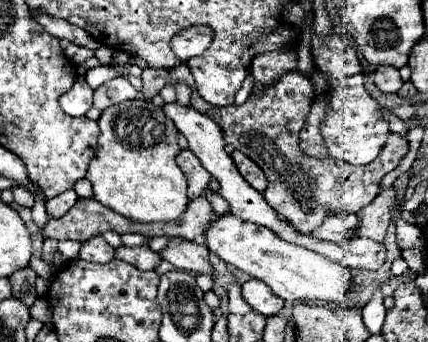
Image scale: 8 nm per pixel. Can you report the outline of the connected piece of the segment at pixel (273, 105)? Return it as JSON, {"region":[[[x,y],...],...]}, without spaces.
{"region":[[[300,71],[286,73],[286,77],[282,77],[282,81],[274,81],[274,85],[266,85],[266,89],[260,89],[260,93],[252,91],[250,97],[246,99],[246,103],[242,103],[242,105],[228,105],[222,109],[214,107],[214,105],[206,105],[206,101],[202,101],[202,97],[198,97],[196,89],[192,89],[192,101],[190,101],[190,105],[194,109],[212,117],[222,127],[226,143],[234,145],[238,151],[248,155],[256,165],[260,165],[260,169],[264,171],[264,175],[268,179],[268,187],[264,191],[266,201],[280,213],[280,217],[290,221],[300,233],[314,233],[314,229],[318,229],[318,225],[322,225],[322,221],[336,211],[354,211],[354,213],[362,211],[378,195],[384,175],[390,173],[400,163],[400,159],[408,153],[408,141],[398,133],[388,133],[388,141],[382,147],[382,153],[368,165],[350,165],[350,163],[338,161],[334,157],[314,159],[314,157],[306,155],[298,145],[300,143],[298,135],[312,109],[312,101],[314,101],[314,83]]]}

